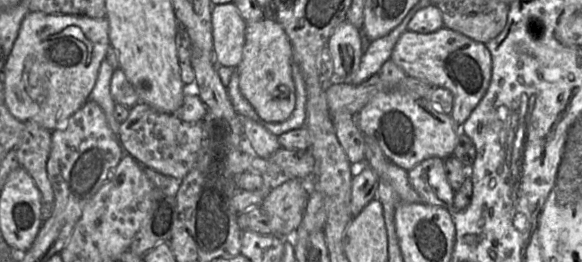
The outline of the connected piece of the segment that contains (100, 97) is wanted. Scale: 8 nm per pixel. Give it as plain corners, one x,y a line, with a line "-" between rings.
105,59
102,61
96,83
90,95
90,99
96,102
104,111
107,123
110,129
120,142
119,127
120,123
114,117
114,109
116,102
113,100
110,92
111,79
114,69
112,65

